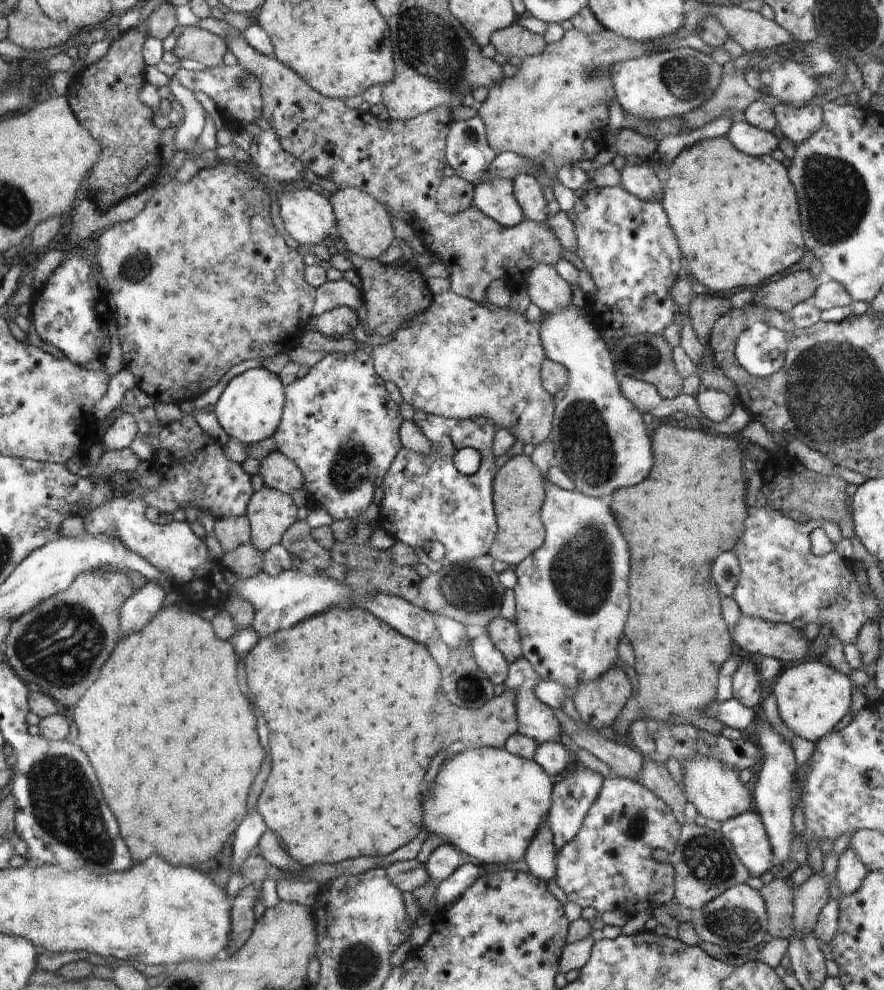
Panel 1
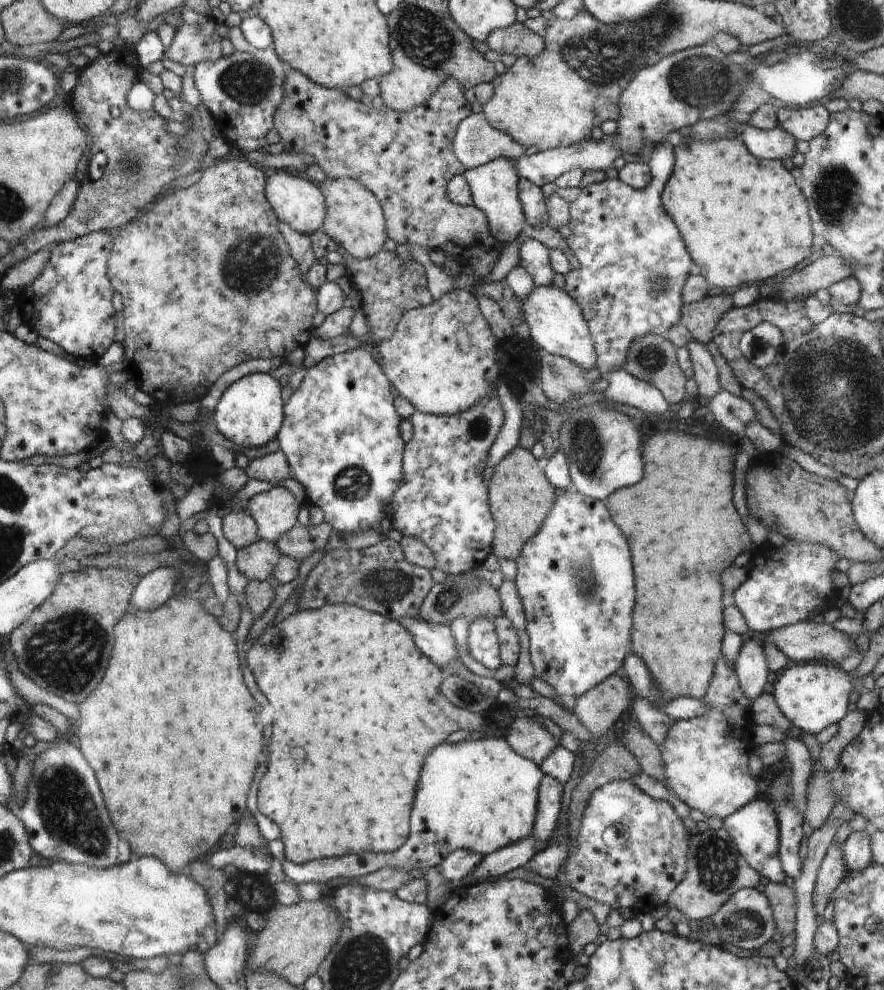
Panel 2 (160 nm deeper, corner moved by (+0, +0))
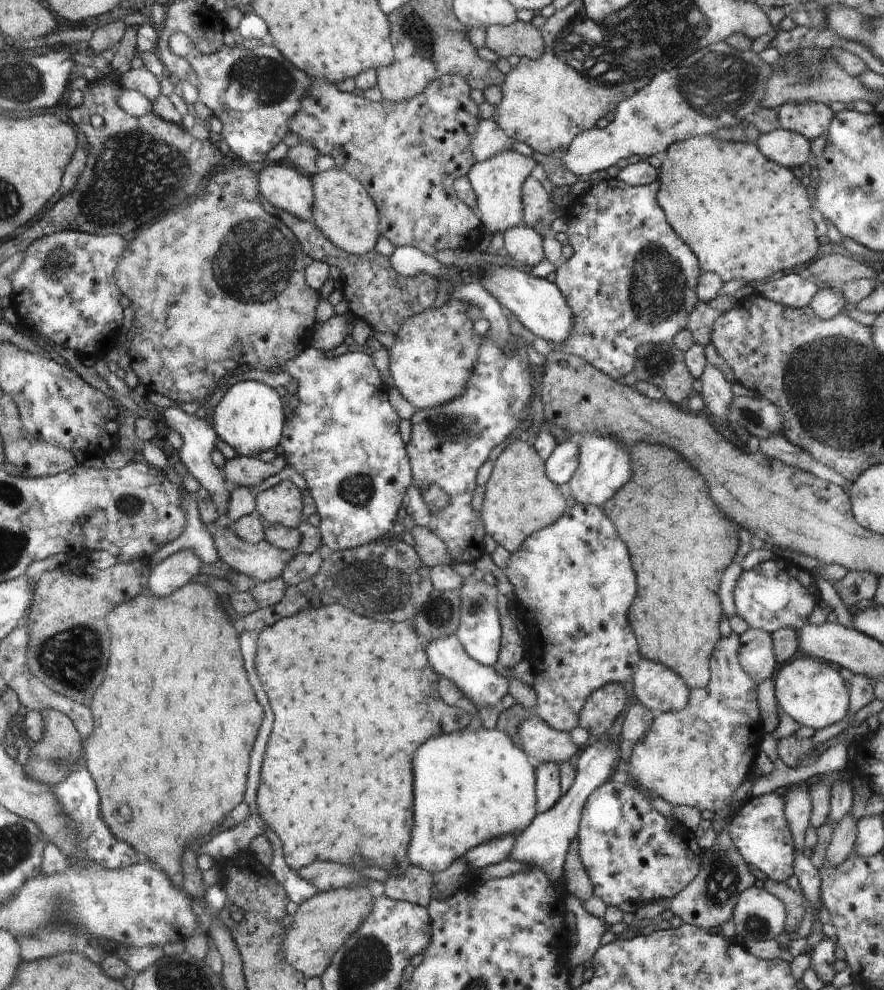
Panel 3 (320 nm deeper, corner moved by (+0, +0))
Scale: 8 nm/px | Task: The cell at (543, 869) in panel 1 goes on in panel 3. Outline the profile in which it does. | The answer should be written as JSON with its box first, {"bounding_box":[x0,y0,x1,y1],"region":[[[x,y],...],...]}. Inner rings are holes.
{"bounding_box":[536,763,562,813],"region":[[[539,763],[536,768],[536,813],[551,810],[562,798],[560,776],[556,763]]]}

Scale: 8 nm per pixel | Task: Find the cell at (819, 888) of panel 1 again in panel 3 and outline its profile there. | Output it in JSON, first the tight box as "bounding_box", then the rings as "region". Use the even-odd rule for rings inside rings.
{"bounding_box":[825,813,857,868],"region":[[[848,813],[842,820],[836,822],[833,830],[831,841],[826,848],[825,863],[836,868],[854,851],[857,832],[856,820],[851,813]]]}

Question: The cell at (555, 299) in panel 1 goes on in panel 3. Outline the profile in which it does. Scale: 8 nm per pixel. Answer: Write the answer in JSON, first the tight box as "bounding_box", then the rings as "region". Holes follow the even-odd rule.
{"bounding_box":[504,222,545,266],"region":[[[524,222],[504,232],[504,248],[518,264],[536,266],[545,258],[544,238]]]}

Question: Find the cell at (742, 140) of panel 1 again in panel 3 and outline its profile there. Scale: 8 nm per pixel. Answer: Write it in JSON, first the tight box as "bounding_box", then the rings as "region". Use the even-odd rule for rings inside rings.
{"bounding_box":[755,127,811,170],"region":[[[781,127],[767,134],[760,133],[755,144],[768,160],[774,160],[790,170],[795,166],[801,167],[810,158],[811,142]]]}

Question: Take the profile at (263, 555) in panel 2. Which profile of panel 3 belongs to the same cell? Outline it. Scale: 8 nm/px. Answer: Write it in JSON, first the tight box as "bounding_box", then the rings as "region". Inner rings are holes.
{"bounding_box":[206,521,298,581],"region":[[[216,521],[207,524],[206,530],[210,532],[210,536],[214,540],[214,546],[218,549],[217,554],[220,563],[224,564],[226,568],[244,574],[256,581],[268,581],[281,577],[284,568],[288,566],[288,562],[298,552],[297,550],[280,550],[265,540],[257,544],[246,543],[236,536],[230,526],[226,528],[223,525],[217,525]]]}

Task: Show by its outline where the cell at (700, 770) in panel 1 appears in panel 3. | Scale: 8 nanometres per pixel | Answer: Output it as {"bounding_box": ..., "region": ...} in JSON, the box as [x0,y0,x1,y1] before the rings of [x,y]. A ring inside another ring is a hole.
{"bounding_box":[623,634,763,812],"region":[[[738,634],[720,638],[712,650],[708,686],[690,691],[688,706],[682,712],[657,714],[648,734],[632,748],[632,754],[625,757],[623,762],[630,780],[634,780],[636,788],[647,797],[660,797],[672,807],[686,805],[700,812],[730,810],[734,794],[751,774],[763,742],[763,726],[758,716],[757,684],[740,666],[738,650]]]}

